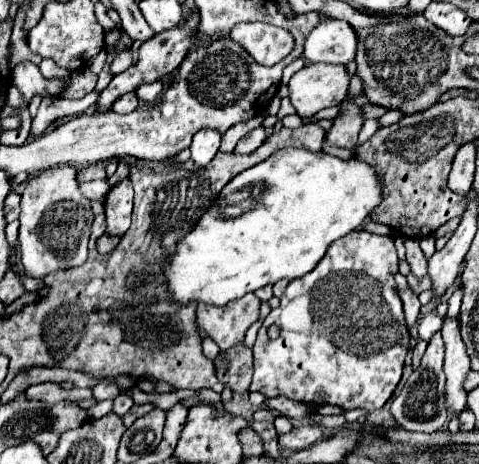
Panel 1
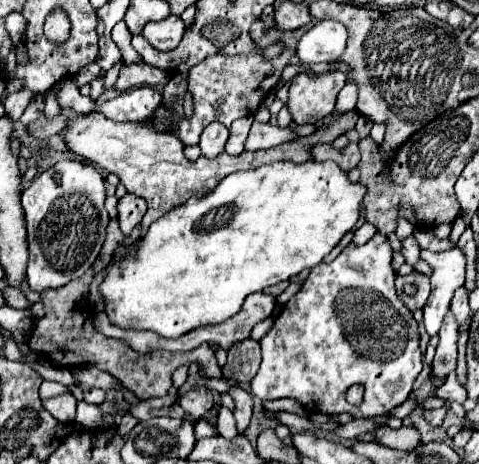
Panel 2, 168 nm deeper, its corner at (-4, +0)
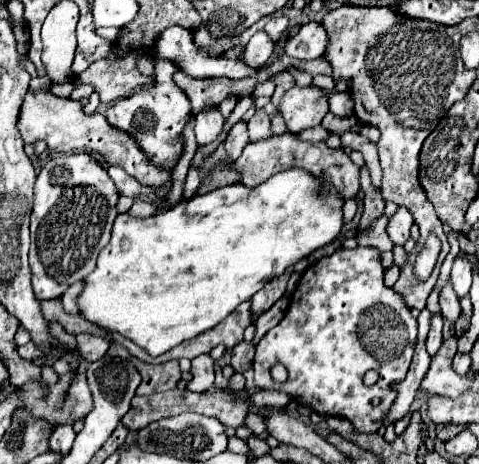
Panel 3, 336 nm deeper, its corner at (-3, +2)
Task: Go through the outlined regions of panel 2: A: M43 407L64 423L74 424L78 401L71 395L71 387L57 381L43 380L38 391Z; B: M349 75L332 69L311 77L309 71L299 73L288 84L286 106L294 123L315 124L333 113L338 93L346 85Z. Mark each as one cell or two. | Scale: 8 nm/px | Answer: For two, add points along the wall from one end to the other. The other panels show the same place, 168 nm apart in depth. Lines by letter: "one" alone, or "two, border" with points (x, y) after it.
A: two, border (70, 394), (65, 393), (42, 400)
B: one

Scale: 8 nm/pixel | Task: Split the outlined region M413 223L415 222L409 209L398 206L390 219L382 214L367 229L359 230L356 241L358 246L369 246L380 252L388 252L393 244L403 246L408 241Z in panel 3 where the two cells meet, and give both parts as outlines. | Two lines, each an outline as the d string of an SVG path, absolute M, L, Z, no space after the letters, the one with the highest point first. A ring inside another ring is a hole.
M398 206L397 211L388 219L386 231L390 240L397 246L403 246L410 238L410 228L415 223L408 208Z
M380 215L367 229L359 230L356 235L358 246L373 247L380 252L388 252L393 247L393 241L386 231L388 217Z

